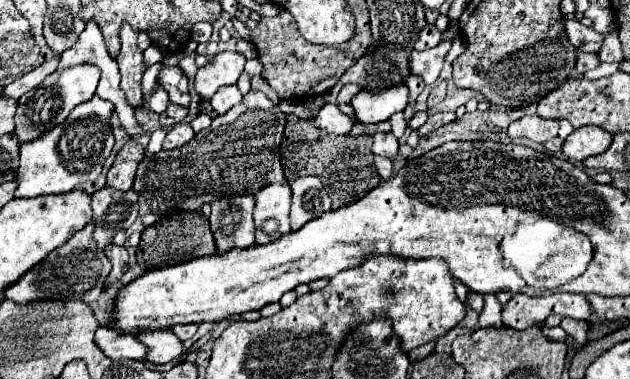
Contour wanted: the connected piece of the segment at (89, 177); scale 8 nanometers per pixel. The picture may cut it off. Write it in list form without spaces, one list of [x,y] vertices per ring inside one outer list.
[[[94,97],[68,115],[64,123],[46,131],[34,141],[26,141],[20,147],[20,169],[16,197],[40,197],[50,193],[68,193],[78,189],[86,181],[96,181],[104,161],[114,147],[114,133],[110,125],[114,105],[100,97]]]

